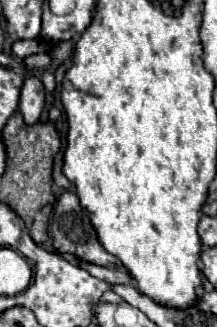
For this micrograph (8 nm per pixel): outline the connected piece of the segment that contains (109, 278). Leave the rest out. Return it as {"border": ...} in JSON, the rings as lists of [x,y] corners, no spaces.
{"border":[[[81,262],[81,268],[87,270],[91,276],[105,280],[107,284],[129,284],[131,276],[127,276],[127,270],[111,270],[111,268],[103,268],[97,264],[89,264],[89,262]]]}

